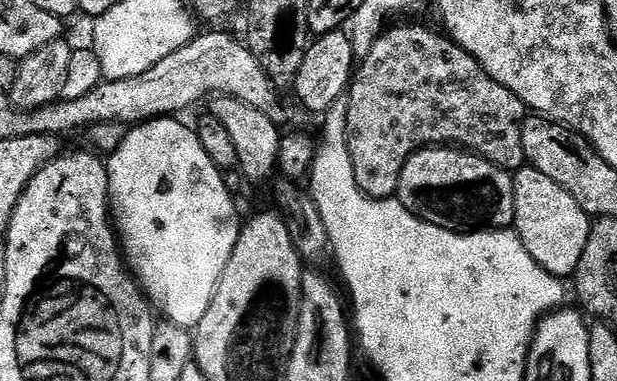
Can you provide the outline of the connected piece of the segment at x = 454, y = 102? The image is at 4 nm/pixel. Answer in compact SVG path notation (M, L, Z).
M396 25L393 29L392 26L385 28L382 36L370 47L370 55L366 55L366 59L359 62L346 94L346 105L347 101L348 114L344 117L342 129L348 134L350 159L354 163L354 179L358 183L360 190L367 197L376 197L380 201L395 198L398 179L402 175L402 167L406 167L406 159L410 159L410 155L414 155L420 149L427 149L438 145L450 145L466 149L470 153L477 153L480 157L486 158L490 163L494 163L498 167L509 171L525 168L524 148L522 147L522 127L526 120L524 101L518 99L518 95L514 95L514 91L502 87L502 83L494 80L480 66L478 59L474 59L474 55L470 55L461 45L457 45L451 37L443 32L437 31L435 33L434 30L427 29L424 25Z

